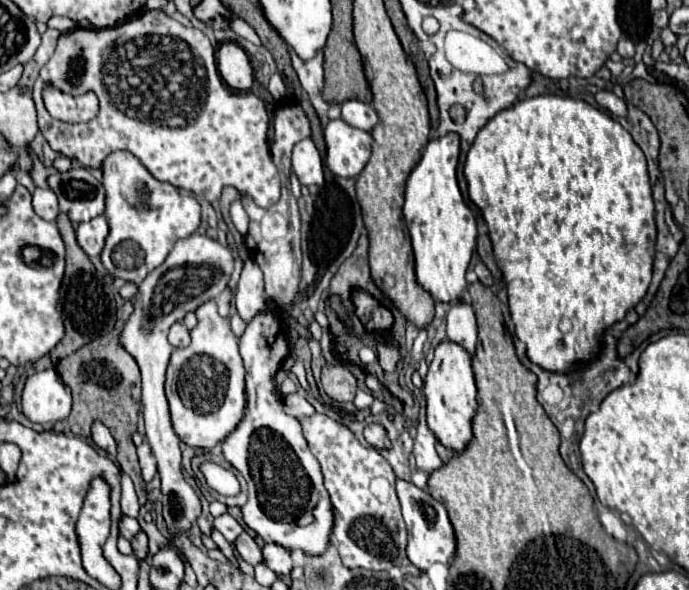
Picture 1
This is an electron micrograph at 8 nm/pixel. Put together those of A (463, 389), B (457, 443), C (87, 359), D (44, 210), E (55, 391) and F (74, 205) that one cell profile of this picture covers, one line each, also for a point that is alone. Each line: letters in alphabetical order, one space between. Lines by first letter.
A B
C
D
E
F

